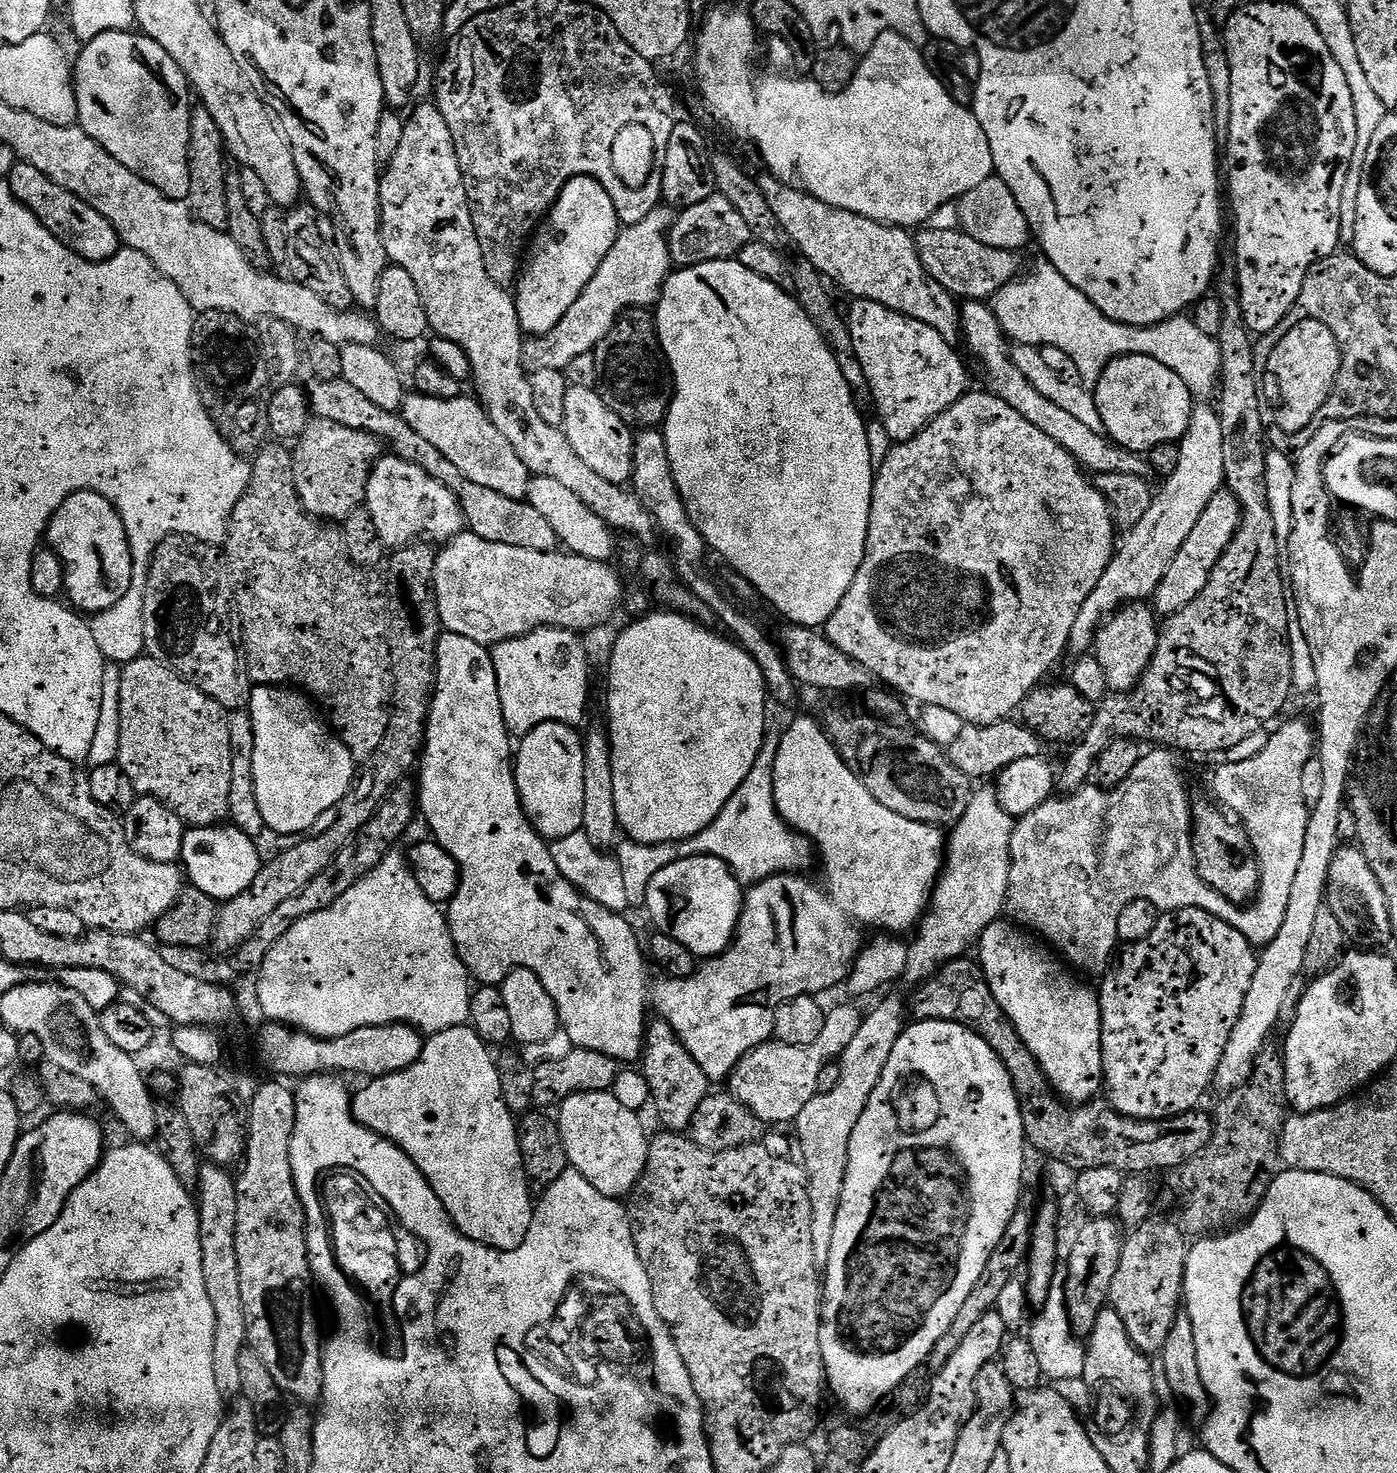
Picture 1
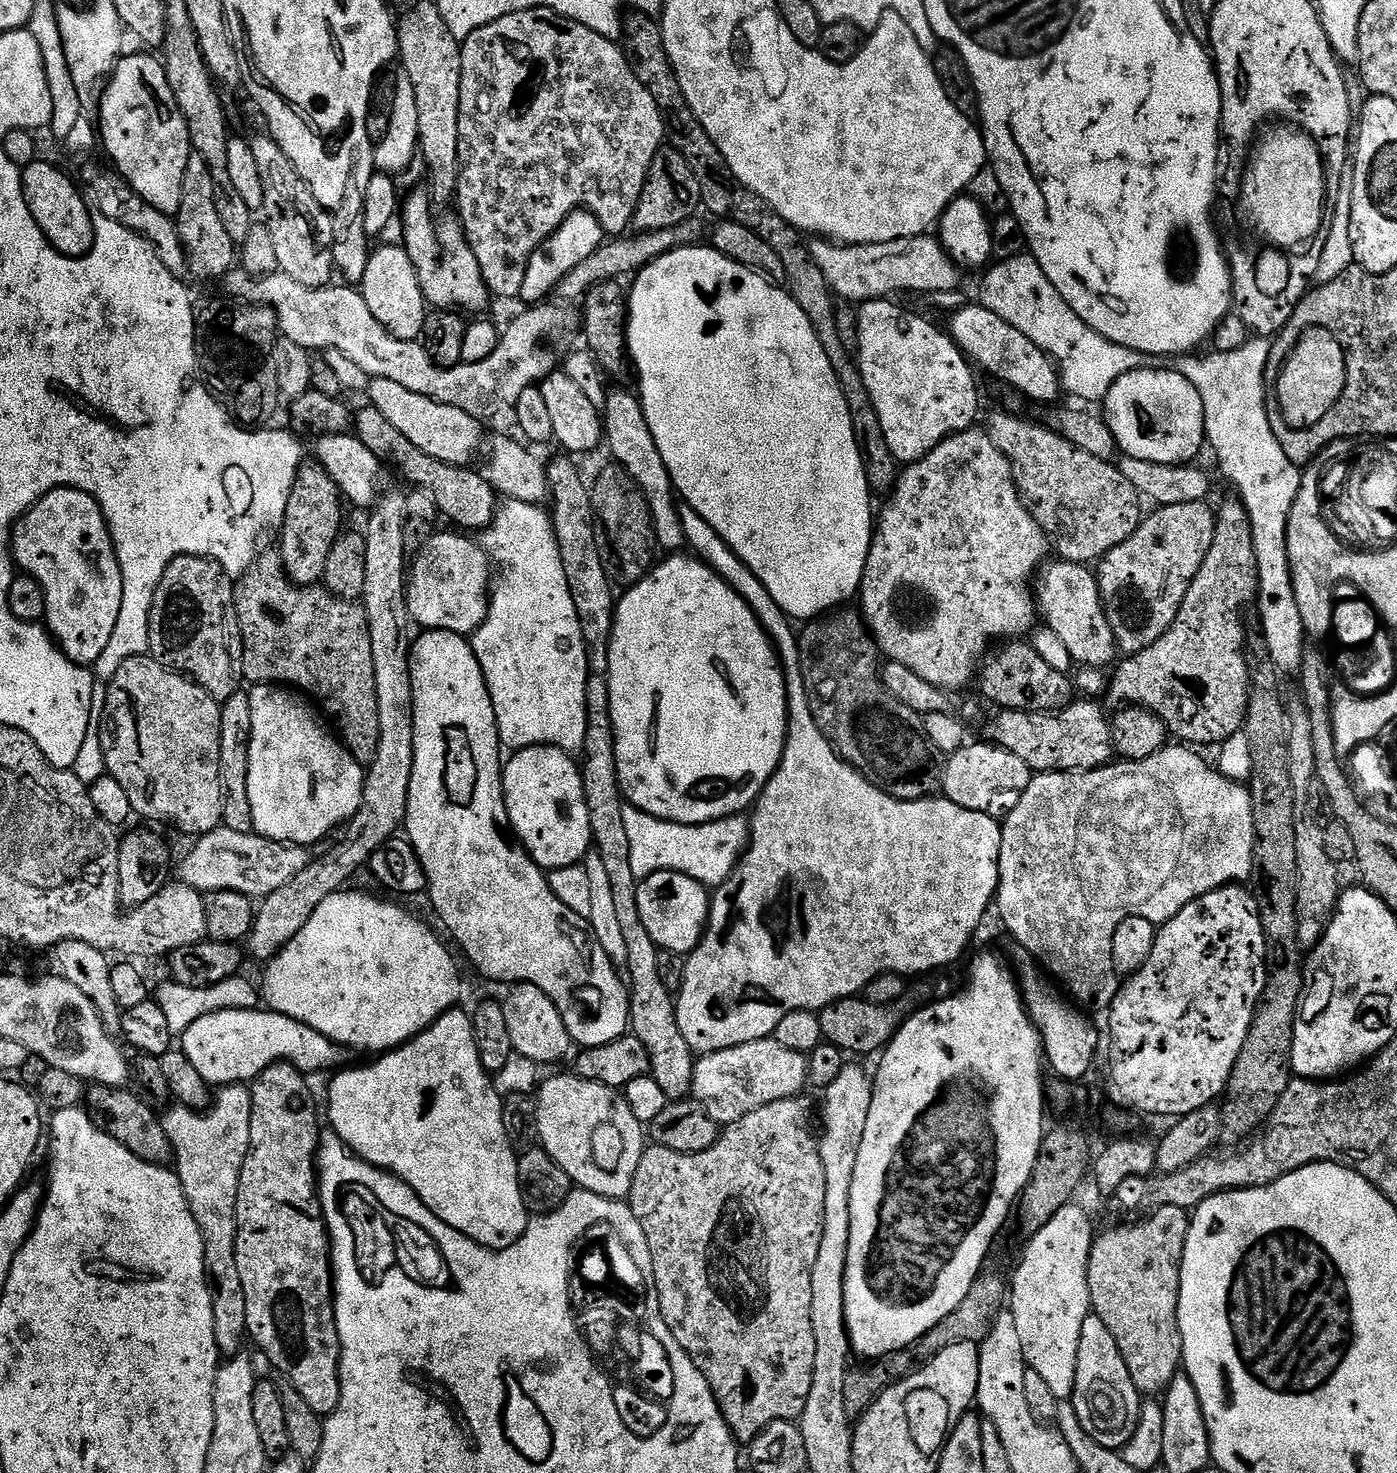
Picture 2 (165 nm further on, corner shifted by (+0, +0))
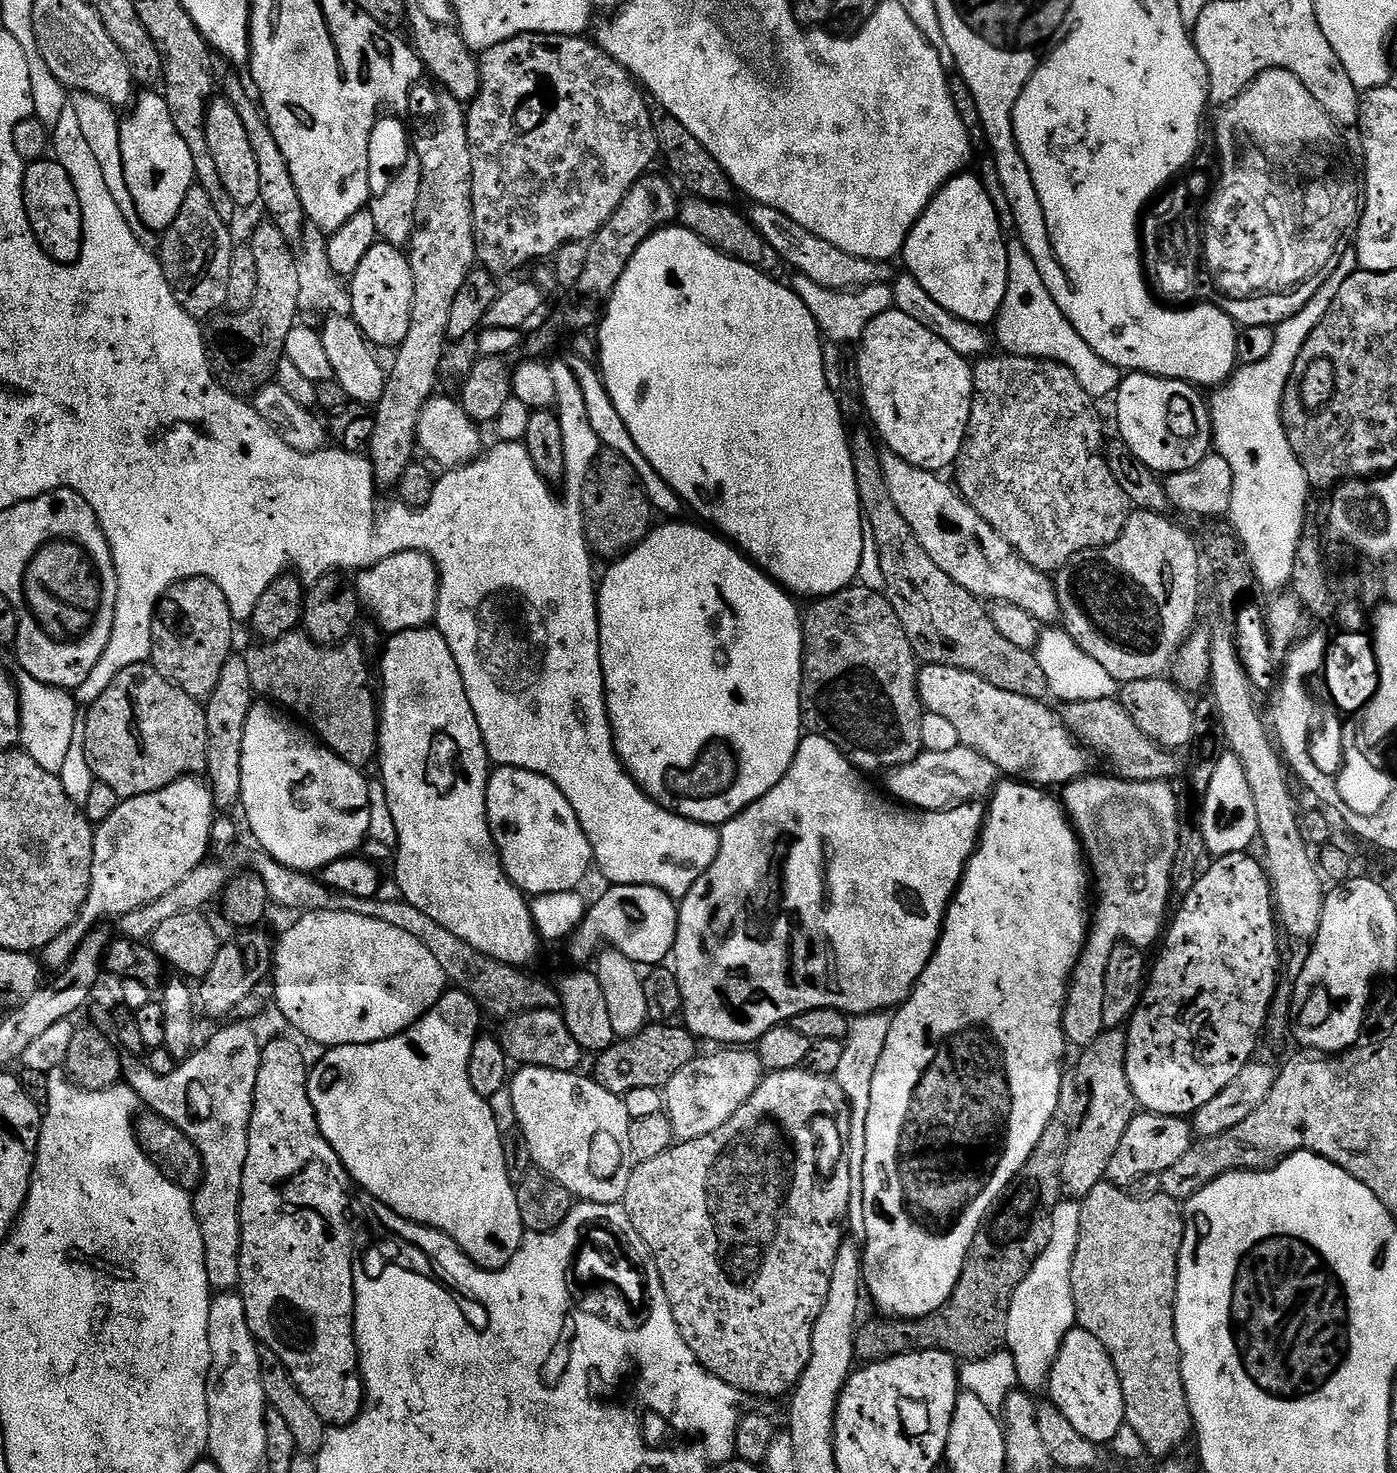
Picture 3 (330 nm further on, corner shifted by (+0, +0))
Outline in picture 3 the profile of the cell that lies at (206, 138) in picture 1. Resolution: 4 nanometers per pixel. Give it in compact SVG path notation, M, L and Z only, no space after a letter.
M194 186L182 201L178 218L163 232L158 255L160 265L166 274L166 282L174 290L174 298L198 322L215 317L226 302L226 281L230 278L230 258L234 241L229 221L220 217L210 202L210 194L199 186Z

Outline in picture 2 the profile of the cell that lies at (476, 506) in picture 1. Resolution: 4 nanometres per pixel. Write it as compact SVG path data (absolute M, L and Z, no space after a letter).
M365 406L360 413L355 413L354 435L363 442L366 450L370 450L370 454L374 454L381 462L392 460L393 466L409 480L412 488L421 488L429 492L438 506L441 517L445 521L453 520L457 529L483 530L491 525L496 516L498 494L479 471L471 472L471 467L458 464L444 464L441 460L430 458L430 454L422 454L422 450L418 450L418 446L414 446L414 442L410 442L406 434L400 433L382 415L382 410L371 406Z

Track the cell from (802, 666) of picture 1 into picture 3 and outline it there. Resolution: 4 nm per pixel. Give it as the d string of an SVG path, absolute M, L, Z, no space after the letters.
M924 664L916 674L916 689L920 702L925 709L941 718L947 718L956 728L958 738L963 747L974 750L990 762L994 762L997 773L1008 778L1019 778L1033 786L1063 786L1072 780L1080 780L1089 775L1089 749L1077 740L1076 735L1064 724L1063 715L1052 708L1047 708L1044 700L1026 698L1022 694L1010 694L1010 690L998 690L998 686L990 686L978 674L970 674L966 670L958 670L954 666L938 666Z

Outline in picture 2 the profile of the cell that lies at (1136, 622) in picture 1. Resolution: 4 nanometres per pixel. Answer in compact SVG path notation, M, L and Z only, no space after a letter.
M1049 563L1043 569L1044 577L1041 578L1040 585L1038 580L1034 588L1039 615L1043 623L1054 630L1054 634L1058 634L1058 639L1066 645L1066 650L1070 650L1073 662L1086 668L1107 669L1107 664L1111 665L1117 659L1118 649L1114 630L1104 612L1104 602L1100 599L1096 573L1091 567L1082 564L1055 563Z

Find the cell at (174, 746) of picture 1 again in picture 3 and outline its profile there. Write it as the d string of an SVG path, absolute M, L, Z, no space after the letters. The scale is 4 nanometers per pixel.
M151 663L126 666L87 711L85 750L90 770L123 799L157 792L183 776L206 773L204 704L171 684Z

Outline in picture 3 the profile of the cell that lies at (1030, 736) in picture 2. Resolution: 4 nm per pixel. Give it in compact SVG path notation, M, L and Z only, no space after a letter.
M1097 698L1095 702L1074 702L1073 704L1064 704L1062 708L1064 724L1067 726L1077 740L1084 745L1085 748L1093 753L1101 752L1104 756L1112 759L1115 775L1122 780L1162 780L1165 782L1175 781L1175 776L1181 775L1180 760L1175 751L1163 748L1158 742L1154 742L1150 738L1146 738L1146 734L1142 734L1142 730L1138 730L1138 725L1134 722L1134 718L1130 718L1130 714L1126 714L1126 710L1121 706L1119 699L1111 700L1110 698Z

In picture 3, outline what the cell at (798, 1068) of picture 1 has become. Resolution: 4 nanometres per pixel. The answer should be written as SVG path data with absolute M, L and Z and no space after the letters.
M716 1050L713 1056L697 1055L662 1089L673 1137L683 1142L718 1130L758 1090L765 1075L762 1062L752 1050Z

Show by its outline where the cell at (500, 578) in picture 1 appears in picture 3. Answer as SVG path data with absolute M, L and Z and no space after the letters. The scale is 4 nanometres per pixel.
M399 552L382 558L372 568L363 569L355 577L356 596L363 611L385 628L385 633L427 628L436 619L436 603L440 589L440 572L424 552Z

